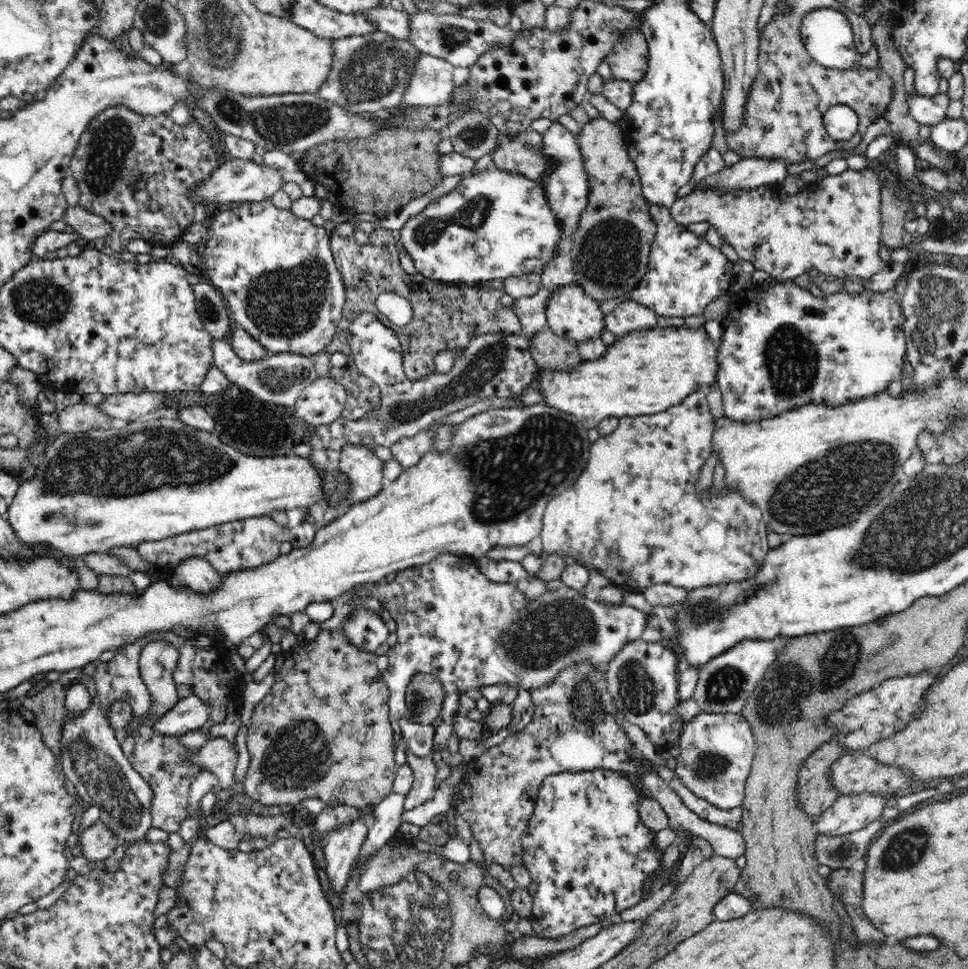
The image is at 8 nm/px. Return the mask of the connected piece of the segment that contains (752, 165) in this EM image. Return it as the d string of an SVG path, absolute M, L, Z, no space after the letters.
M779 156L774 158L745 157L740 162L721 170L721 173L703 179L709 186L719 186L720 190L730 190L730 188L756 188L762 184L772 184L782 182L789 173L790 166L794 162L788 162Z

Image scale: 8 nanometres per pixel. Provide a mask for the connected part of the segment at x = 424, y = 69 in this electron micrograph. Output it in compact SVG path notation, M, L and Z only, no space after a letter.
M421 53L403 100L410 106L440 106L452 97L455 66L447 60Z

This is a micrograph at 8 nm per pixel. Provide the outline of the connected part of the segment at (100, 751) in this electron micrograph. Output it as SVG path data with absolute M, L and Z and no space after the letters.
M97 695L91 698L90 706L84 712L74 718L64 716L58 737L62 772L74 784L81 800L88 808L100 809L100 821L121 843L143 838L152 827L152 789L124 756Z

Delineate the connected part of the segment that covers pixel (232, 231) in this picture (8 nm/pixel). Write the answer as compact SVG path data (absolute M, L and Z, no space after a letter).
M270 199L262 202L243 202L235 204L230 210L219 212L210 226L212 242L204 246L201 258L206 262L208 278L214 286L218 286L218 291L228 302L232 318L236 326L248 332L267 352L270 353L298 353L302 356L311 357L318 354L329 346L335 336L338 324L340 324L343 315L343 306L345 305L346 289L342 280L342 275L338 272L337 265L333 257L330 246L331 228L327 225L315 226L311 220L298 218L291 209L279 209L270 203Z

